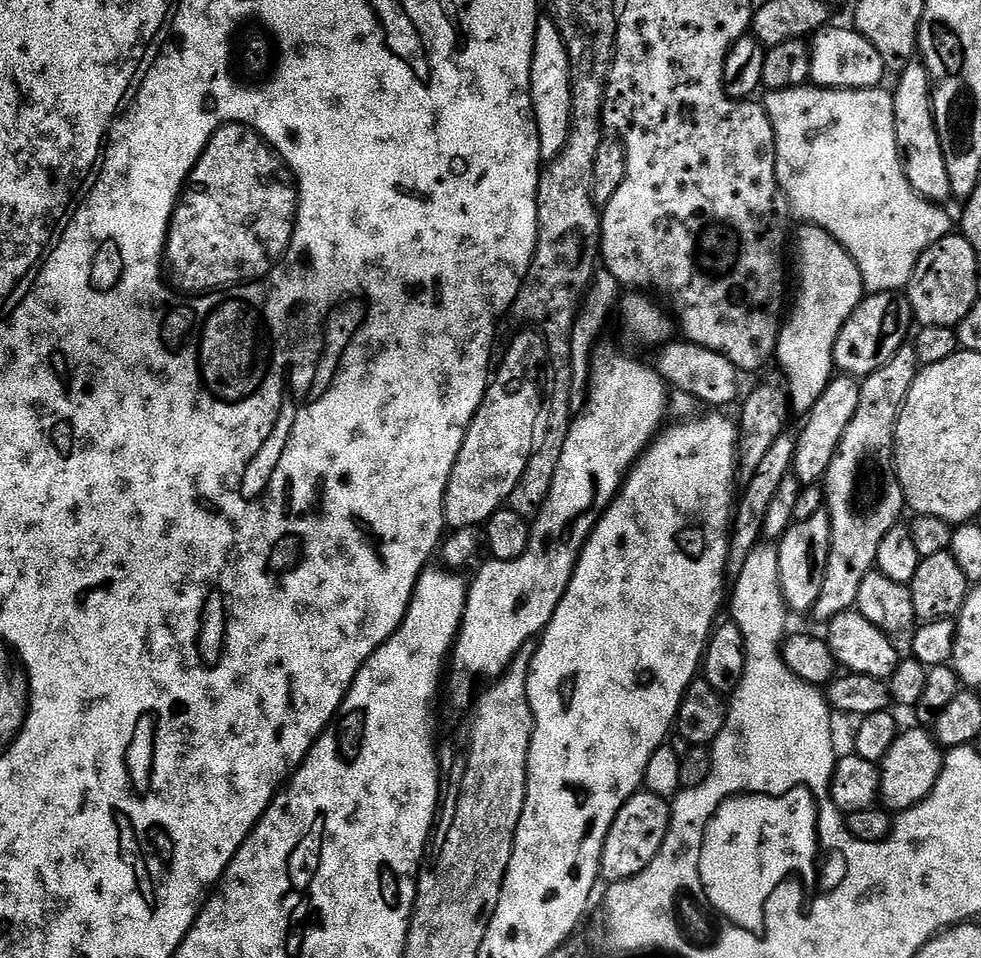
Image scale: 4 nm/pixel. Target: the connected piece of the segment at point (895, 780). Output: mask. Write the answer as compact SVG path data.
M915 726L909 732L901 731L894 746L879 765L880 800L889 813L899 814L915 804L921 804L934 790L940 772L944 769L945 753L927 727Z

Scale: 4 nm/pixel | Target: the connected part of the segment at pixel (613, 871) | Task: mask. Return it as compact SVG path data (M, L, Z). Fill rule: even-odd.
M647 790L635 792L618 810L614 822L610 826L610 834L606 834L606 842L600 859L600 875L608 882L629 880L646 866L654 862L654 858L662 850L662 842L666 842L666 834L672 821L672 805L665 797Z

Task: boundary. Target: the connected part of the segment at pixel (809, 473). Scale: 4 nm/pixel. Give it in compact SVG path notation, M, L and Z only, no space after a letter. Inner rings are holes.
M837 375L826 386L822 398L818 398L818 402L807 413L808 421L804 429L798 432L794 459L794 475L800 479L801 485L808 486L815 480L823 481L827 477L830 462L836 460L836 451L840 449L847 427L858 411L860 387L861 381L857 377Z

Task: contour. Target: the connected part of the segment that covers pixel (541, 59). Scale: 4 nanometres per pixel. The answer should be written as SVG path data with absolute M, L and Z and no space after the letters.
M542 14L535 32L535 50L531 66L531 98L539 132L540 157L552 162L568 144L572 126L572 64L564 39L551 15Z

